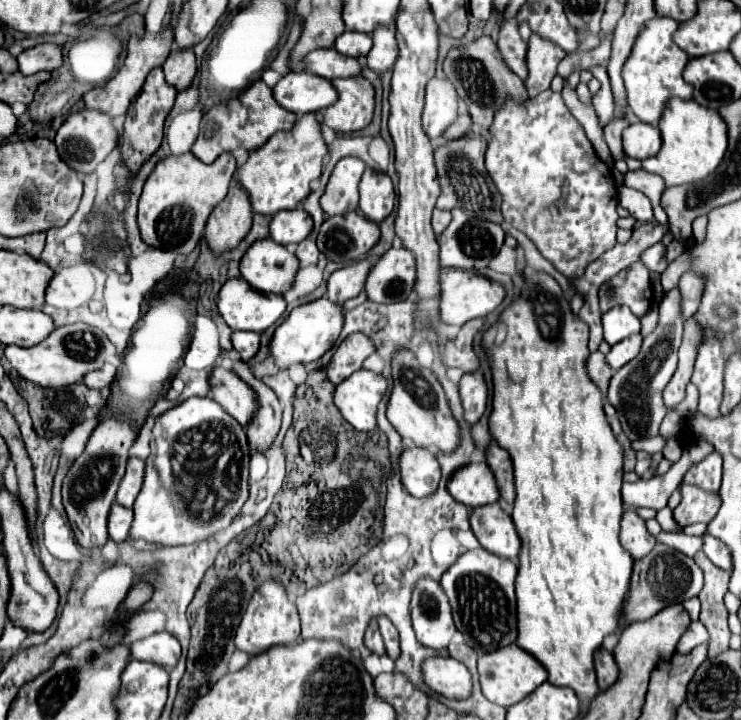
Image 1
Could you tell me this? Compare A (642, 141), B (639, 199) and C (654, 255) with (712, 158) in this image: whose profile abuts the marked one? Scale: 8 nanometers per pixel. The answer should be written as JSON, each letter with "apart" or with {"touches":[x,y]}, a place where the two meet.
{"A":{"touches":[660,145]},"B":"apart","C":"apart"}

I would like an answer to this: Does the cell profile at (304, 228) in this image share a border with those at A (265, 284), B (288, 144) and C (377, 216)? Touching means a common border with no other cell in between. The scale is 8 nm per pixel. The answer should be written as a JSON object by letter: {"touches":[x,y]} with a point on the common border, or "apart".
{"A":{"touches":[276,241]},"B":{"touches":[286,209]},"C":"apart"}

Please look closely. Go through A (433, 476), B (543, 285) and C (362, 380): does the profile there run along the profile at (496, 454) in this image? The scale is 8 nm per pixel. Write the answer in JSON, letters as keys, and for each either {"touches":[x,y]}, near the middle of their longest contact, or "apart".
{"A":"apart","B":{"touches":[512,466]},"C":"apart"}

